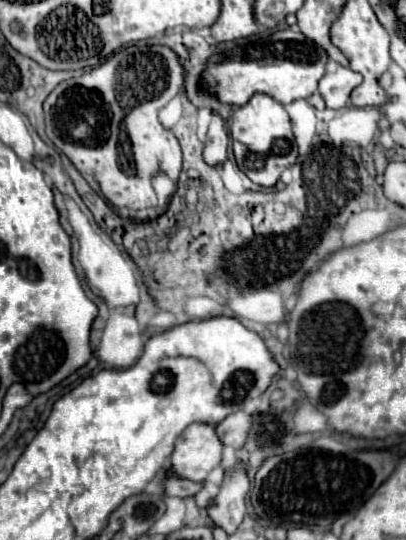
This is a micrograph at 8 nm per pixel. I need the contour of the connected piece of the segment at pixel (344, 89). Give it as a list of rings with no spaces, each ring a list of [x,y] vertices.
[[[340,67],[332,73],[326,73],[320,79],[320,95],[330,109],[348,107],[350,93],[362,83],[362,75],[354,73],[350,67]]]

